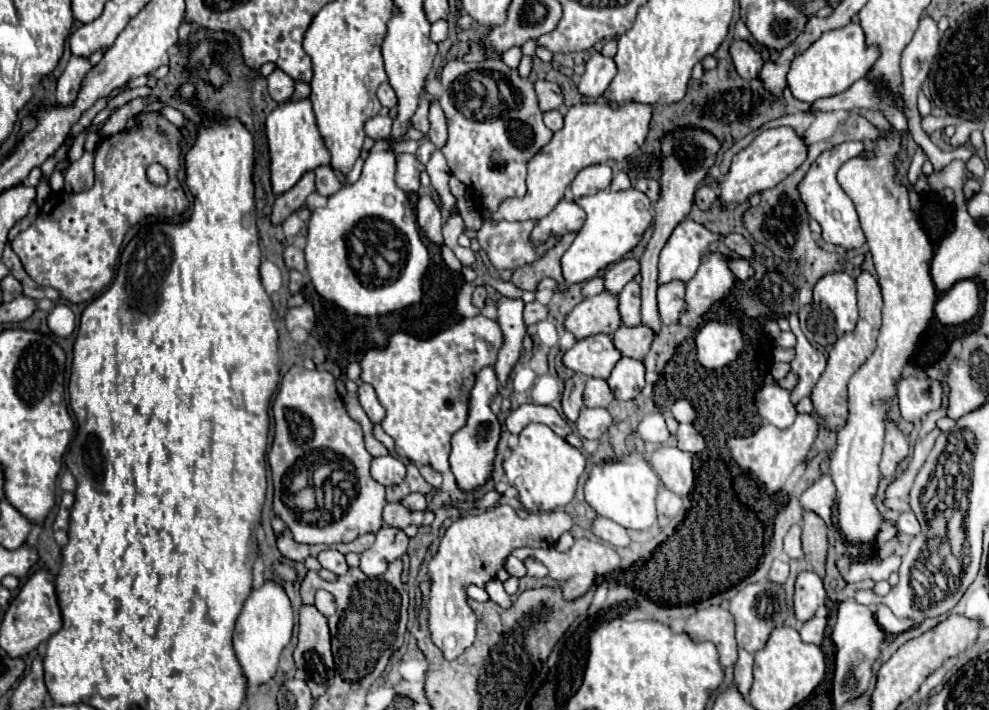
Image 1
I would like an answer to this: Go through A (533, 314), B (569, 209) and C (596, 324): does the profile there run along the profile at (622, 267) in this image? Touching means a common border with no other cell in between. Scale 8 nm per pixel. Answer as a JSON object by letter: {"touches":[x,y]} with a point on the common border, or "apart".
{"A":"apart","B":"apart","C":{"touches":[609,292]}}

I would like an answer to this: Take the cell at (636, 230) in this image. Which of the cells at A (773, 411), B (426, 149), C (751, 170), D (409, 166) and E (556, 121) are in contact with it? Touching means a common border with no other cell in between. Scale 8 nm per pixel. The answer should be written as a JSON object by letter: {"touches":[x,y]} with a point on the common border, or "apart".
{"A":"apart","B":"apart","C":"apart","D":"apart","E":"apart"}

